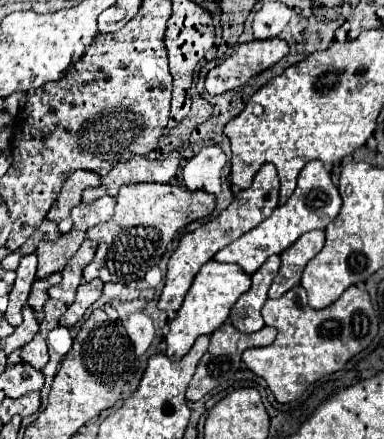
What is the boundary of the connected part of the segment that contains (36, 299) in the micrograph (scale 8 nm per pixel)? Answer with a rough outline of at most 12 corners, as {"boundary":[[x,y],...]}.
{"boundary":[[60,273],[36,279],[28,305],[38,321],[44,319],[42,305],[48,299],[48,289],[62,281]]}

